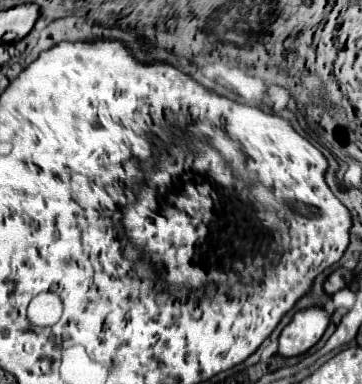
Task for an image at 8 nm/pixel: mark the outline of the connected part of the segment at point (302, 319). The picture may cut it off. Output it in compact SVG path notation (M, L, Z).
M309 306L295 312L279 336L279 354L289 358L307 352L319 342L327 326L329 314L321 306Z

